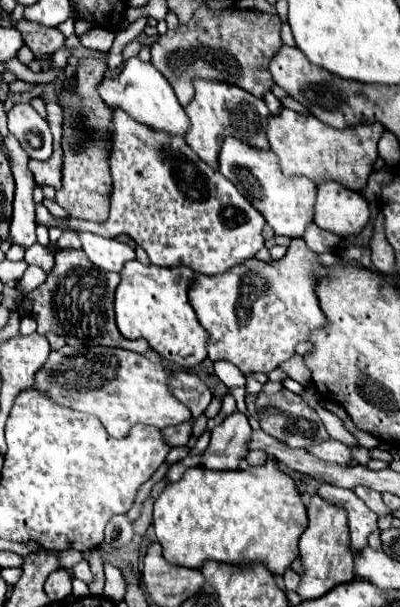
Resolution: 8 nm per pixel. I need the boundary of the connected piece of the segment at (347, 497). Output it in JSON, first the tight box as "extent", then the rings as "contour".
{"extent":[317,483,378,551],"contour":[[[323,483],[317,493],[329,503],[345,507],[349,515],[353,551],[361,551],[363,547],[367,547],[367,537],[378,529],[378,516],[351,489],[341,489],[341,487]]]}

